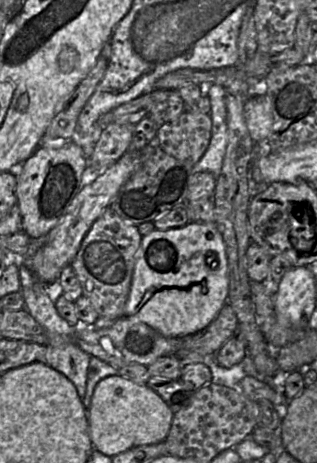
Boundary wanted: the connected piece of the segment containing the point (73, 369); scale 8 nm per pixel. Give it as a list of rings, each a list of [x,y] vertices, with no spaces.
[[[20,265],[20,292],[25,301],[25,309],[45,329],[48,344],[46,346],[46,364],[64,374],[76,387],[78,395],[83,401],[86,393],[88,367],[90,355],[75,343],[77,329],[64,320],[58,313],[55,297],[49,286],[41,283],[27,265]]]

